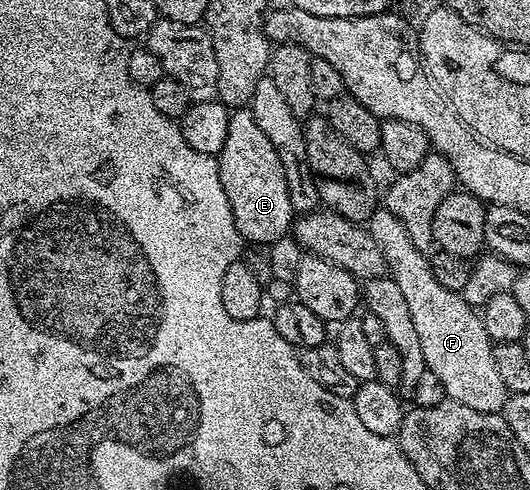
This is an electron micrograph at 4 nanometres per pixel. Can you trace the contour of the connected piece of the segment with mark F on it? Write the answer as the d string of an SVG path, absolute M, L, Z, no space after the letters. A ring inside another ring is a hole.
M385 207L376 208L365 222L365 228L373 239L377 239L377 247L381 247L381 255L385 255L387 260L389 276L405 294L409 315L413 317L413 328L417 331L417 339L421 339L421 355L425 355L427 372L441 379L443 392L450 400L465 403L465 407L473 407L473 411L499 413L509 394L505 383L501 383L501 374L497 372L493 342L485 331L482 316L462 293L449 291L449 287L441 287L441 283L433 279L428 254L409 239L409 233L401 227L401 219L397 219L397 215Z

